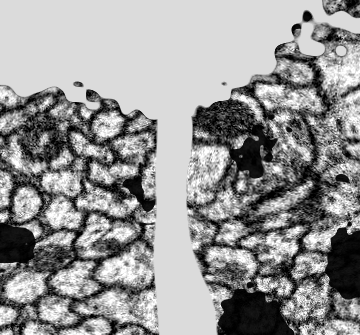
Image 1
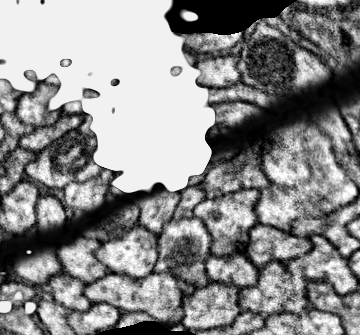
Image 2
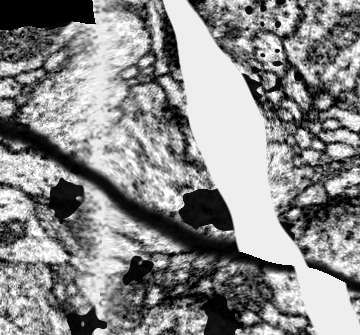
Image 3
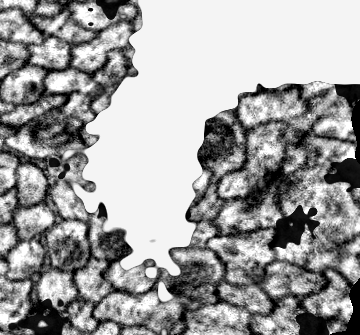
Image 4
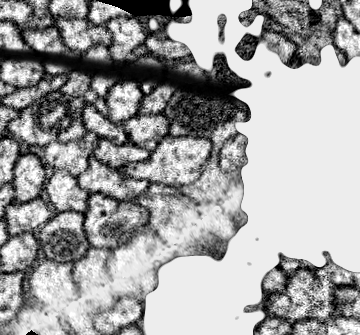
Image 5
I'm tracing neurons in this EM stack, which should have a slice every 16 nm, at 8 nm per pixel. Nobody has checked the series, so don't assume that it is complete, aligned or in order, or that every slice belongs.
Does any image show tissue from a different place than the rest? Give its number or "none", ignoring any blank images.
3

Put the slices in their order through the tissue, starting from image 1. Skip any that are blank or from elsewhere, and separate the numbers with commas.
1, 5, 2, 4

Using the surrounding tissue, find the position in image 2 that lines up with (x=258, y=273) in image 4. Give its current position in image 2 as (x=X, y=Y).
(x=242, y=239)

